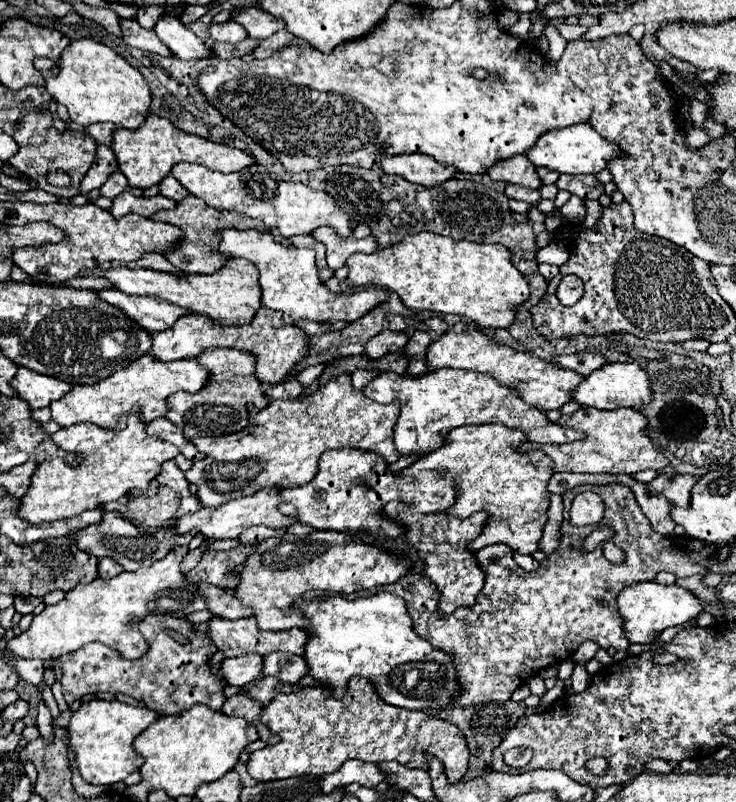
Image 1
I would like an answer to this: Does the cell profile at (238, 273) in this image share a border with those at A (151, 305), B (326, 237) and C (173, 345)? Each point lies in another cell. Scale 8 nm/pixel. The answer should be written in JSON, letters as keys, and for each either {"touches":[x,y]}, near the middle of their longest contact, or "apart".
{"A":{"touches":[156,297]},"B":"apart","C":{"touches":[227,324]}}

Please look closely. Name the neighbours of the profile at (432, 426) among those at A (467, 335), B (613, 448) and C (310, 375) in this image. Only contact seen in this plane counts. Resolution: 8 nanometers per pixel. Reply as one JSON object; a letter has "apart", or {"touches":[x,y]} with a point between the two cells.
{"A":{"touches":[495,380]},"B":{"touches":[565,443]},"C":"apart"}

